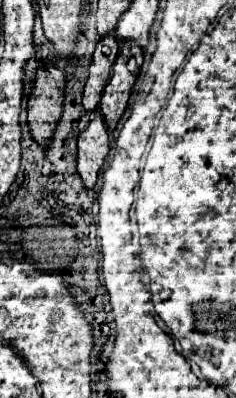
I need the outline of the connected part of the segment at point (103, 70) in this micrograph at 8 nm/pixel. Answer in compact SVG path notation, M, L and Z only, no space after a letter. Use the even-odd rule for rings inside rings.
M112 34L102 36L96 44L92 64L88 68L90 74L88 74L86 88L84 88L84 98L82 98L84 110L98 108L104 84L108 82L108 76L112 74L112 66L114 66L116 56L118 56L118 40Z

